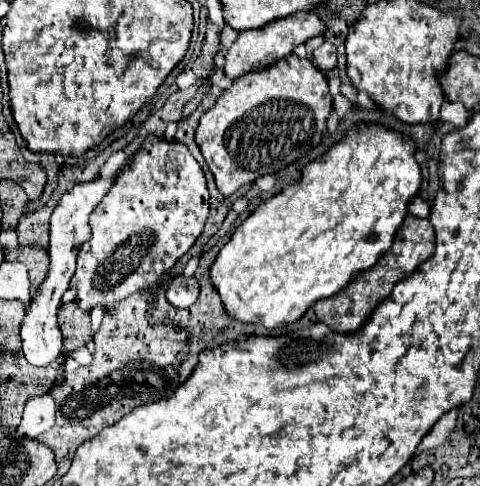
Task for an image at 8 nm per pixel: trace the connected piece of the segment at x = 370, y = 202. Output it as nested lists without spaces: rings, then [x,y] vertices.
[[[371,125],[371,127],[359,127],[359,129],[351,129],[347,133],[345,139],[341,139],[339,143],[335,143],[325,155],[323,159],[319,161],[313,161],[309,163],[305,169],[303,169],[303,177],[301,181],[297,183],[291,183],[287,185],[279,195],[275,195],[273,199],[261,203],[233,233],[231,241],[219,251],[213,267],[211,267],[211,281],[215,285],[215,289],[219,291],[221,299],[223,299],[223,305],[227,307],[227,313],[233,317],[233,319],[239,319],[243,323],[259,323],[267,329],[277,329],[277,327],[283,327],[287,323],[293,323],[297,321],[317,299],[323,299],[323,297],[331,297],[335,293],[339,293],[339,289],[343,289],[357,273],[365,271],[365,269],[371,269],[377,259],[391,247],[393,243],[393,235],[395,231],[399,229],[399,225],[403,223],[403,219],[407,217],[407,205],[411,203],[411,199],[415,197],[415,193],[419,191],[419,185],[421,185],[421,169],[419,169],[419,163],[415,161],[413,157],[415,153],[415,143],[411,137],[407,135],[401,135],[401,133],[395,133],[395,131],[389,131],[385,127],[377,127],[377,125]]]

